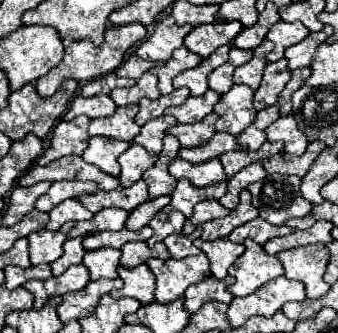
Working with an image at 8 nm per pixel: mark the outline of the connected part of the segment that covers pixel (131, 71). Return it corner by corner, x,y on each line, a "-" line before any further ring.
129,56
119,68
117,68
117,76
127,76
127,78
141,78
141,74
145,74
147,70
151,70
155,66
155,62
149,60
141,60
139,56

